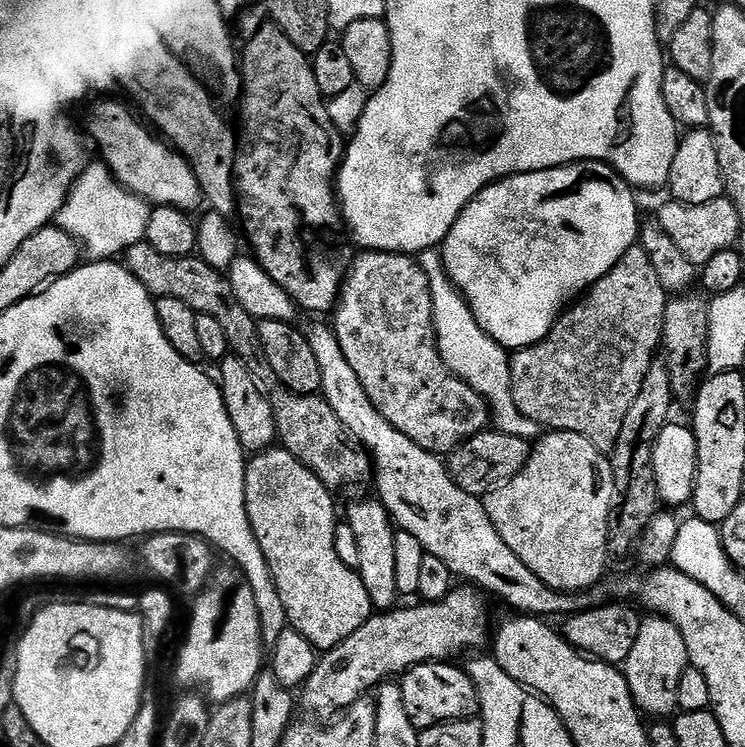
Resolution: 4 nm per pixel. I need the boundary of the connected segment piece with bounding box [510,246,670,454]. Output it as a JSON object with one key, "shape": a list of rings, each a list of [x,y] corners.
{"shape":[[[633,246],[611,270],[577,299],[557,320],[552,332],[541,344],[531,344],[511,353],[510,378],[518,410],[553,432],[582,434],[600,452],[611,453],[622,434],[626,414],[642,390],[648,371],[657,363],[664,338],[664,321],[668,319],[670,294],[658,280],[658,273],[646,250]]]}

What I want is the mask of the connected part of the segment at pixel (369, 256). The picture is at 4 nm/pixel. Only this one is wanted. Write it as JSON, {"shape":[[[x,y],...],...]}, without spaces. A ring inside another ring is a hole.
{"shape":[[[364,250],[356,261],[351,261],[342,285],[342,299],[335,309],[334,331],[346,362],[358,374],[370,402],[394,426],[402,430],[410,442],[418,442],[422,450],[437,454],[451,454],[461,448],[490,424],[487,402],[466,382],[462,382],[446,366],[436,341],[432,281],[429,269],[424,268],[412,254],[374,252]]]}

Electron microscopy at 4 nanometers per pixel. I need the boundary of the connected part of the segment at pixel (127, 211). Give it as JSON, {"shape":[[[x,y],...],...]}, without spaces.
{"shape":[[[103,163],[89,167],[69,195],[60,215],[60,226],[81,244],[93,261],[112,262],[123,257],[135,244],[145,243],[150,208],[140,197],[128,192]]]}

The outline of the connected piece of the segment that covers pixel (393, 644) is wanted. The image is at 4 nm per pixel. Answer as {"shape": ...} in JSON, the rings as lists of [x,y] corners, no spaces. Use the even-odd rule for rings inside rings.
{"shape":[[[456,586],[446,599],[433,604],[416,602],[413,608],[397,606],[373,614],[346,642],[327,649],[317,659],[315,670],[302,685],[303,711],[305,708],[316,716],[335,717],[336,708],[347,710],[381,682],[391,681],[414,666],[451,661],[452,655],[463,648],[483,649],[480,647],[490,640],[488,608],[483,598],[475,587]]]}

